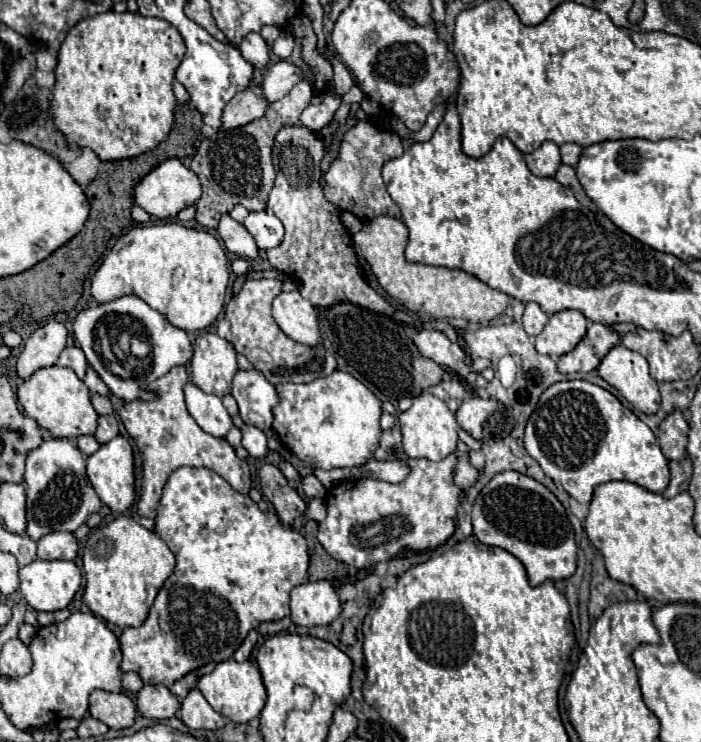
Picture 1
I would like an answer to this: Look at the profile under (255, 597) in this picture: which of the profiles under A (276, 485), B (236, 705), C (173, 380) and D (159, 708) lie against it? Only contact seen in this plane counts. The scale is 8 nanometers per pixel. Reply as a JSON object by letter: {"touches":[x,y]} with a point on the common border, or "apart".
{"A":{"touches":[279,518]},"B":{"touches":[223,660]},"C":{"touches":[197,466]},"D":{"touches":[157,684]}}

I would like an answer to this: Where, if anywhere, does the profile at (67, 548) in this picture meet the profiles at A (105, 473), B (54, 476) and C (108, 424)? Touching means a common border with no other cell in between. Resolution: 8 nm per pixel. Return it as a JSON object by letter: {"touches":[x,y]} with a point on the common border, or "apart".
{"A":"apart","B":{"touches":[53,532]},"C":"apart"}

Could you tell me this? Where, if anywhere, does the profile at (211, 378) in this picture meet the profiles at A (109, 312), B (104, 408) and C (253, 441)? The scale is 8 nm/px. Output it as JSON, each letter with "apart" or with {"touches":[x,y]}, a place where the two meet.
{"A":{"touches":[192,352]},"B":"apart","C":"apart"}

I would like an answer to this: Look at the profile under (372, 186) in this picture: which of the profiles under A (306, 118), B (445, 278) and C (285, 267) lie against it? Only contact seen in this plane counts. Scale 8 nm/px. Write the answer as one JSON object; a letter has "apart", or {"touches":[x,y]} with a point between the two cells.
{"A":"apart","B":{"touches":[382,214]},"C":{"touches":[329,200]}}

